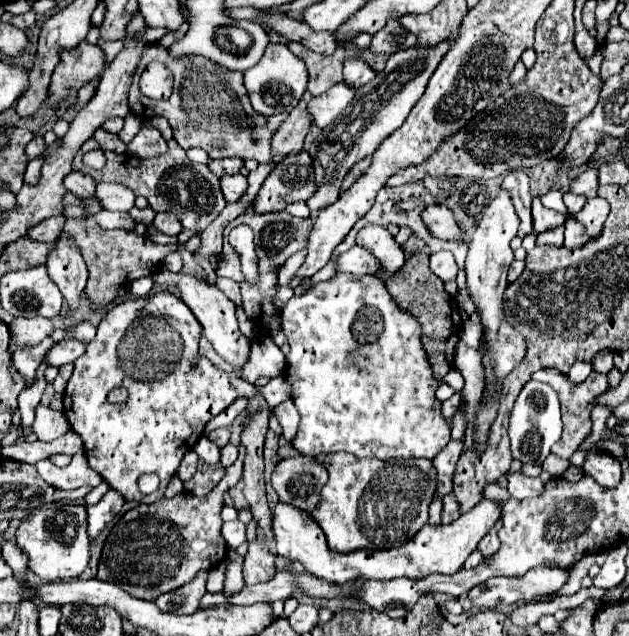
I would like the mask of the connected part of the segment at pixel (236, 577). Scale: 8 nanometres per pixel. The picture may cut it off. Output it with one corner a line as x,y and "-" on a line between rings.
229,551
231,561
227,561
227,579
225,579
225,595
231,595
241,590
245,583
243,579
243,557
239,557
235,551

